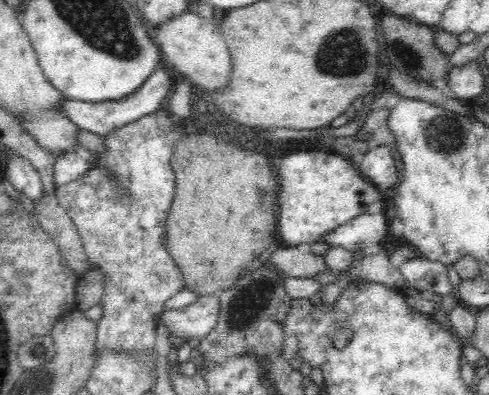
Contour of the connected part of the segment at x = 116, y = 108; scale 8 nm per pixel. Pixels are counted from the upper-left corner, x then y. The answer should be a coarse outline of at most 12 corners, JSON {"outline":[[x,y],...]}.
{"outline":[[161,65],[121,100],[64,97],[59,111],[107,136],[155,112],[171,90]]}

